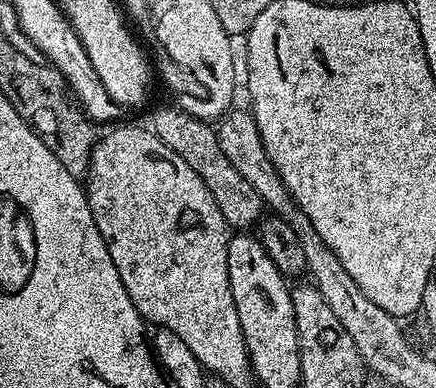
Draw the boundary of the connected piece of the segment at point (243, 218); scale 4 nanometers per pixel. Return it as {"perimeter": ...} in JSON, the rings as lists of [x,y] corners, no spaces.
{"perimeter":[[[171,107],[171,109],[158,110],[152,117],[150,128],[158,139],[162,139],[162,143],[166,143],[166,147],[170,147],[170,151],[174,151],[174,155],[182,155],[182,159],[186,159],[186,163],[190,163],[190,167],[198,175],[198,179],[202,179],[202,183],[206,183],[206,187],[210,187],[210,195],[214,195],[224,216],[224,222],[228,226],[236,231],[244,231],[255,226],[261,220],[266,209],[262,198],[234,169],[230,160],[226,159],[225,152],[219,146],[217,130],[209,122],[200,121],[194,115]]]}

